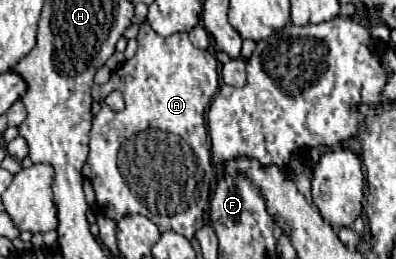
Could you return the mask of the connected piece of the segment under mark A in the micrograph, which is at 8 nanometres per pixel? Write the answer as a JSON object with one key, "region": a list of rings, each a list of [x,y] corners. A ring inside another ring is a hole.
{"region":[[[148,22],[140,24],[140,32],[136,36],[138,50],[136,54],[126,60],[118,70],[112,72],[110,80],[96,88],[96,100],[100,102],[100,112],[92,120],[90,130],[90,154],[88,154],[88,166],[90,166],[90,182],[94,186],[98,206],[104,216],[112,218],[114,222],[122,220],[122,216],[128,214],[142,214],[154,224],[158,224],[160,232],[174,230],[178,234],[184,234],[188,240],[196,234],[196,230],[202,226],[204,212],[172,212],[172,206],[168,212],[152,210],[146,200],[140,200],[134,196],[134,192],[124,182],[120,170],[118,170],[118,150],[124,140],[130,136],[146,130],[146,128],[158,128],[164,132],[172,132],[186,140],[196,156],[198,166],[212,166],[210,156],[210,140],[208,140],[208,128],[206,128],[206,110],[210,108],[212,96],[218,92],[218,60],[208,50],[194,48],[188,40],[186,32],[176,32],[170,36],[158,36]],[[110,92],[122,92],[124,96],[124,110],[114,112],[110,106],[106,106],[104,96]]]}

